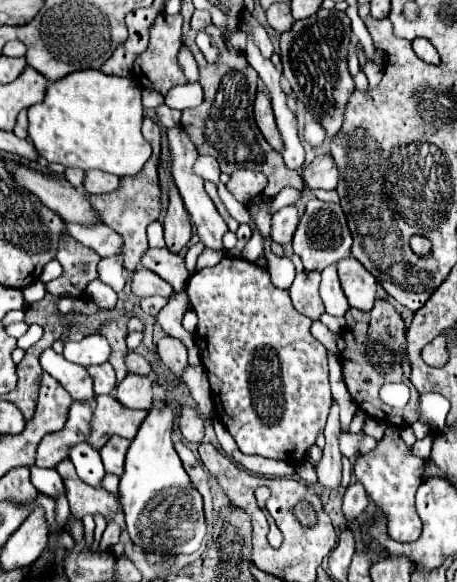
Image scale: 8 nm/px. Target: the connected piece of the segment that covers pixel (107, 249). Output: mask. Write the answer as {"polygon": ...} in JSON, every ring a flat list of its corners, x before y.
{"polygon":[[67,223,67,233,75,237,85,247,91,247,101,257,117,257,121,261,121,247,123,239,111,231,107,225,95,225,95,227,83,227,75,223]]}

